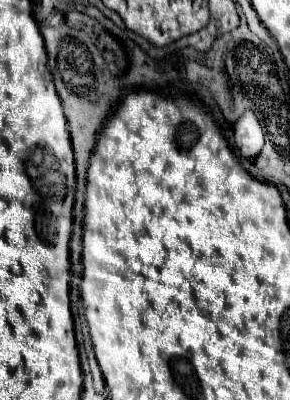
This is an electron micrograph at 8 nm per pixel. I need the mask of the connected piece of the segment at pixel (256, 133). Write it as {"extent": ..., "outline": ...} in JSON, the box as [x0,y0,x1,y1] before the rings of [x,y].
{"extent":[233,110,265,158],"outline":[[[247,110],[235,122],[233,138],[235,138],[237,150],[243,158],[255,158],[261,152],[261,148],[265,144],[265,132],[263,132],[259,120],[255,118],[255,114],[251,110]]]}

